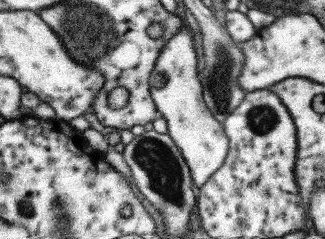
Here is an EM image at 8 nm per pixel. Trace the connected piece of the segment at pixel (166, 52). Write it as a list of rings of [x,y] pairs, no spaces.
[[[180,25],[178,33],[166,41],[166,45],[154,61],[154,67],[148,77],[148,90],[156,111],[166,121],[167,134],[172,138],[187,165],[191,182],[196,188],[200,188],[222,165],[228,153],[228,137],[222,130],[221,122],[210,115],[210,110],[204,103],[197,65],[192,35],[188,27]]]

